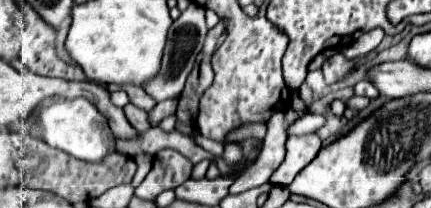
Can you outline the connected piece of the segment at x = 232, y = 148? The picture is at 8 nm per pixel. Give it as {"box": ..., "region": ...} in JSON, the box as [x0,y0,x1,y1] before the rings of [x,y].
{"box":[222,143,242,165],"region":[[[240,143],[224,145],[222,159],[224,159],[224,163],[226,163],[226,165],[236,165],[236,163],[242,159],[242,145],[240,145]]]}

